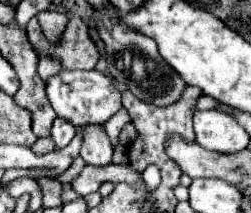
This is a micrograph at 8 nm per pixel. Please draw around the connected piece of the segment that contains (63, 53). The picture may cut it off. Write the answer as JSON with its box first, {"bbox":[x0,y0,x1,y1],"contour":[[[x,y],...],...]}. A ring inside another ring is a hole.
{"bbox":[27,16,99,70],"contour":[[[73,16],[59,42],[49,42],[35,18],[27,24],[27,38],[39,56],[49,56],[61,64],[61,70],[93,70],[99,62],[99,50],[89,36],[87,24]]]}

